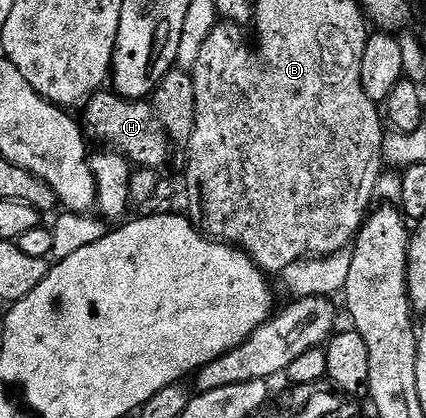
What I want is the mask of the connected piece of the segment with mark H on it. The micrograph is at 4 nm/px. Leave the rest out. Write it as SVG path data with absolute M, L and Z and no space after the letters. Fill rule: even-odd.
M101 89L83 104L82 112L83 111L83 130L87 132L93 140L96 138L98 142L104 143L100 145L124 156L130 164L140 169L148 168L151 171L159 172L167 163L170 149L172 149L172 142L165 129L164 123L160 121L156 108L151 102L142 99L124 99L121 95L117 95L111 90Z

